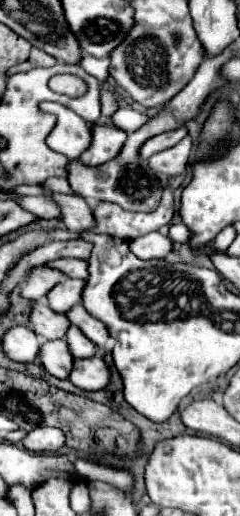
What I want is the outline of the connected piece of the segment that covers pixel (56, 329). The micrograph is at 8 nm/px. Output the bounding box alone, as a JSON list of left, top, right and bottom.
[31,301,69,339]

